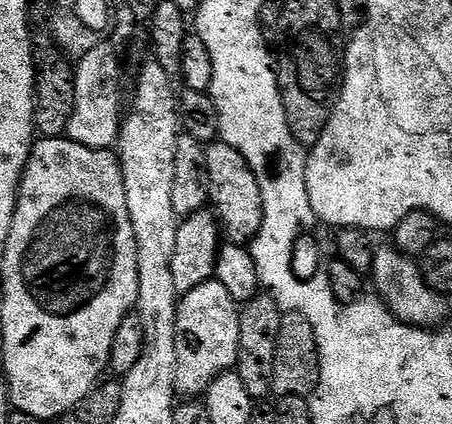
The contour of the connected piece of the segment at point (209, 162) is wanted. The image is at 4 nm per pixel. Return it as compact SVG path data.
M215 141L215 144L211 148L208 146L205 152L205 178L209 203L211 207L215 206L215 211L219 214L218 222L221 224L222 234L224 236L227 234L232 244L250 244L263 224L263 202L257 177L251 172L245 157L241 157L241 153L228 143Z

